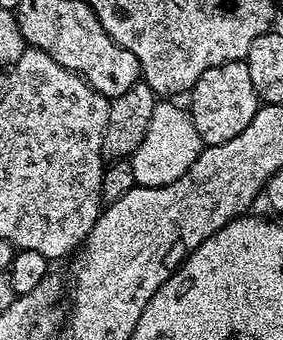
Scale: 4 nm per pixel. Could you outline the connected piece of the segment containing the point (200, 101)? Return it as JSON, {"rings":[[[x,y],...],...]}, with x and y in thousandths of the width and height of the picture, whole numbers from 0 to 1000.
{"rings":[[[862,179],[763,191],[724,209],[693,238],[693,250],[671,259],[668,291],[671,350],[728,426],[820,415],[834,391],[848,391],[894,356],[919,312],[915,285],[890,250],[890,226],[876,226],[876,191]]]}

